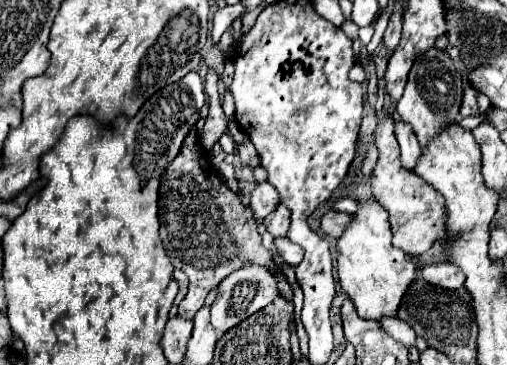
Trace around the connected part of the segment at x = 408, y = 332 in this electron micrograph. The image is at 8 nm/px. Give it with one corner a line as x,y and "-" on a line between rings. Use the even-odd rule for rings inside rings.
383,318
383,320
381,320
381,326
383,326
397,342
401,342
403,346
407,346
407,348
415,346
417,336
415,336
413,330
411,330
405,322
401,322
399,318

